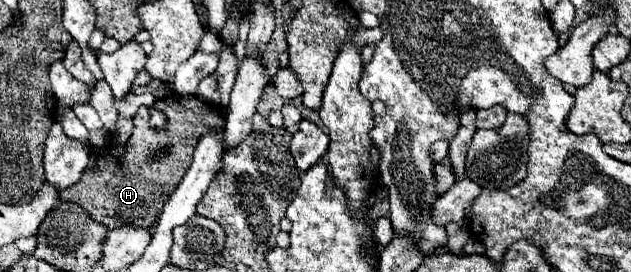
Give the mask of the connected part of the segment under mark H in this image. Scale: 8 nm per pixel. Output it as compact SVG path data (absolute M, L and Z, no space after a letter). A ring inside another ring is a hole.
M172 93L158 99L154 107L164 111L164 115L168 117L168 129L152 131L148 127L150 111L148 107L140 107L134 117L134 129L128 143L108 145L102 149L92 147L92 155L90 155L88 167L82 173L82 179L72 187L62 189L60 201L80 205L82 209L88 211L88 215L96 223L108 229L114 229L114 227L148 227L150 229L160 217L160 211L168 195L172 195L172 191L178 187L180 179L188 171L192 163L192 153L198 145L200 135L208 129L214 129L216 125L222 125L220 107L204 103L196 95L182 97ZM164 145L172 147L170 155L150 161L148 159L150 153Z

